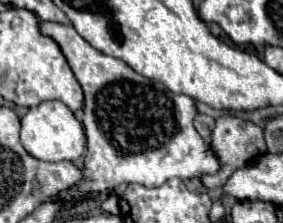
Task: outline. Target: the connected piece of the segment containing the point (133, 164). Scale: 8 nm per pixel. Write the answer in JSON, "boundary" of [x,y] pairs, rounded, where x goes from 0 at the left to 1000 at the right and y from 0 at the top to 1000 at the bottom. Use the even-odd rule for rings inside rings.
{"boundary":[[[148,99],[148,143],[191,170],[219,215],[297,404],[290,556],[311,610],[297,807],[261,852],[219,861],[219,897],[389,861],[410,834],[459,816],[544,843],[601,798],[678,807],[777,762],[763,682],[728,628],[714,628],[714,610],[700,610],[678,556],[686,448],[671,430],[615,422],[580,377],[495,341],[431,269],[360,242],[318,206],[261,117]]]}

